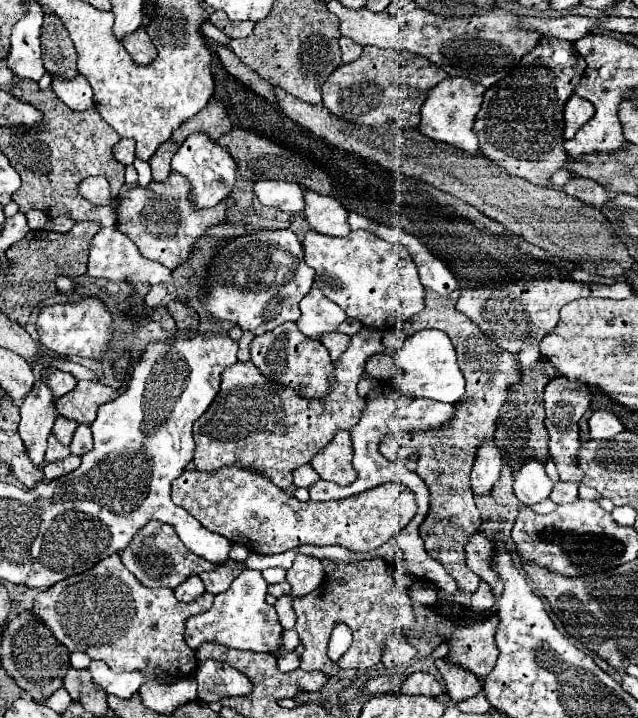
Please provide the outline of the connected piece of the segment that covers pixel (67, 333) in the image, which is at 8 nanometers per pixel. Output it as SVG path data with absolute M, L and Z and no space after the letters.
M87 298L79 304L55 304L43 308L37 320L37 332L45 348L63 356L81 356L91 360L99 360L105 354L107 342L111 338L109 326L111 326L111 314L99 298Z

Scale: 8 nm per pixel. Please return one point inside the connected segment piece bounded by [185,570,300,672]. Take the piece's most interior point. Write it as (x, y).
(240, 618)

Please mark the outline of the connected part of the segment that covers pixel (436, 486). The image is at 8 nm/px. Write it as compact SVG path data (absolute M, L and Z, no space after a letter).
M427 290L425 294L425 310L419 312L409 322L407 334L415 334L421 328L439 328L447 332L451 338L455 350L457 350L457 362L465 376L465 396L455 402L455 412L449 422L449 428L437 428L437 430L425 430L425 432L399 432L389 434L379 444L379 450L385 458L395 456L397 450L403 450L403 454L415 454L417 462L427 460L427 468L417 468L415 472L423 478L431 492L429 500L429 512L423 520L419 534L425 542L425 548L435 560L439 560L447 572L457 580L459 590L473 592L479 586L479 576L471 572L465 564L463 548L467 544L467 538L471 532L475 532L481 524L479 510L473 500L473 492L469 486L469 474L475 460L477 446L483 440L493 438L495 434L495 420L499 416L501 406L507 400L509 386L519 380L519 362L513 354L503 352L493 340L485 340L485 336L463 316L455 310L455 296L459 296L459 290L451 296L437 296L433 290Z

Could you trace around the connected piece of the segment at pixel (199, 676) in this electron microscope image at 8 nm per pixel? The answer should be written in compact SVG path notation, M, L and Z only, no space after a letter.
M217 660L199 664L195 680L199 684L199 700L203 702L215 702L225 696L243 696L251 692L251 682L245 674Z

